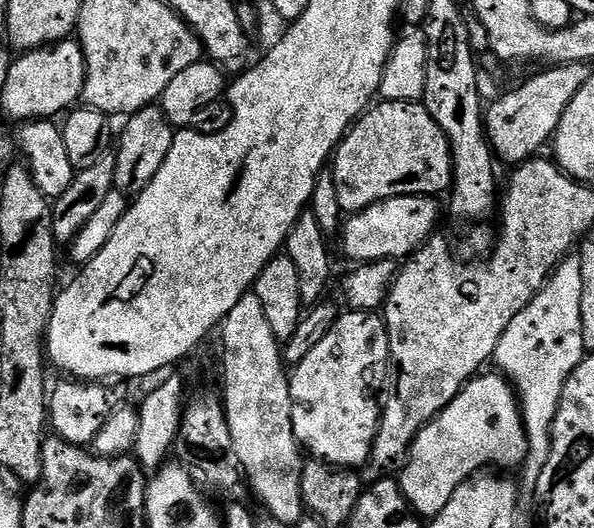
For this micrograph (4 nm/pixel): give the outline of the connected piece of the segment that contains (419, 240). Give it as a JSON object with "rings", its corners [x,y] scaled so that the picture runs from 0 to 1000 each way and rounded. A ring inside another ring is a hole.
{"rings":[[[715,369],[712,373],[665,373],[663,377],[638,381],[636,386],[616,392],[606,403],[591,405],[577,420],[569,443],[569,455],[572,455],[574,468],[579,470],[581,483],[593,492],[593,498],[665,496],[668,492],[667,487],[673,487],[672,491],[692,487],[736,439],[734,424],[741,419],[741,388],[734,381],[739,379],[727,369]]]}

